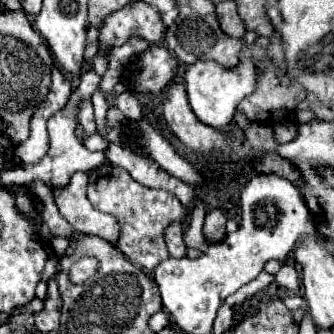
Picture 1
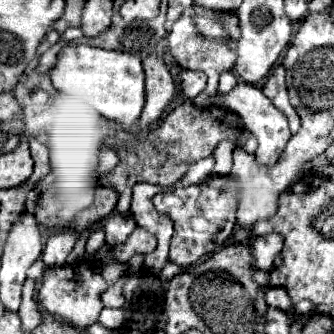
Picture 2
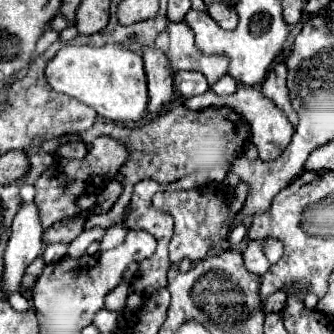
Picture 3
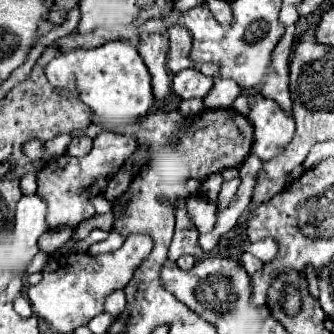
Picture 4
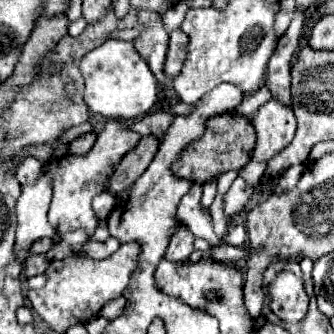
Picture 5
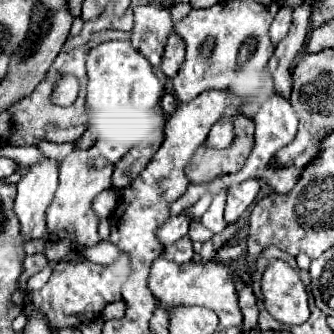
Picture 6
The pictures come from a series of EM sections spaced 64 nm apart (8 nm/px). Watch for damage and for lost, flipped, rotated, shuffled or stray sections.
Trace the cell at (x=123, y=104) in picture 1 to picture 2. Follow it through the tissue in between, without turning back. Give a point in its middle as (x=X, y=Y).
(x=191, y=52)

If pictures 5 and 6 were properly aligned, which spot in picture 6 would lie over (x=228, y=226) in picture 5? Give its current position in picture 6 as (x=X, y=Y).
(x=228, y=226)

